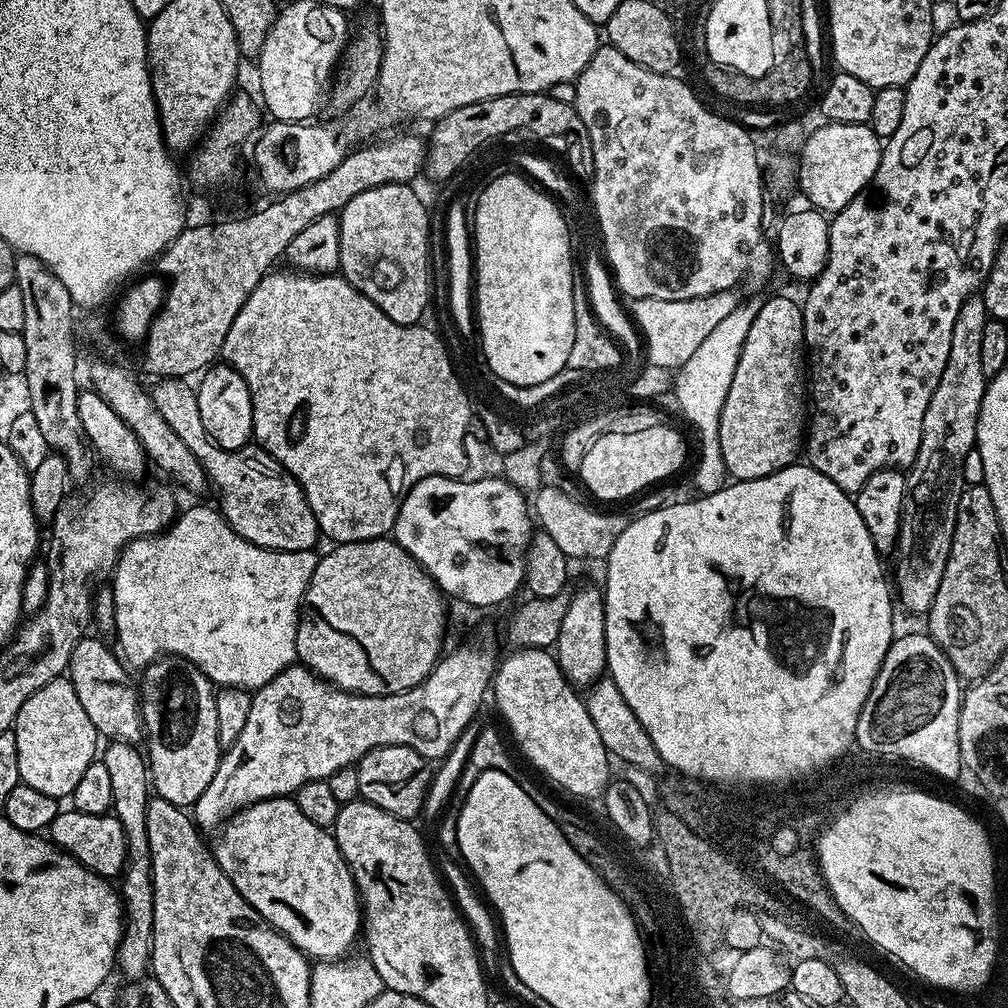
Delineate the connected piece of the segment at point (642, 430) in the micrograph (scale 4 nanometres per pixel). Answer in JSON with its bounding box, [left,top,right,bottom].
[578,423,684,500]

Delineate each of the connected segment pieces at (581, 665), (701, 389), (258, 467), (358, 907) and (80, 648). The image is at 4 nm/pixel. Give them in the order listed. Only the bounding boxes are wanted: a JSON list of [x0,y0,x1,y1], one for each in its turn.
[[554,587,608,686],[674,302,757,493],[151,379,322,552],[214,796,362,962],[66,634,142,745]]

